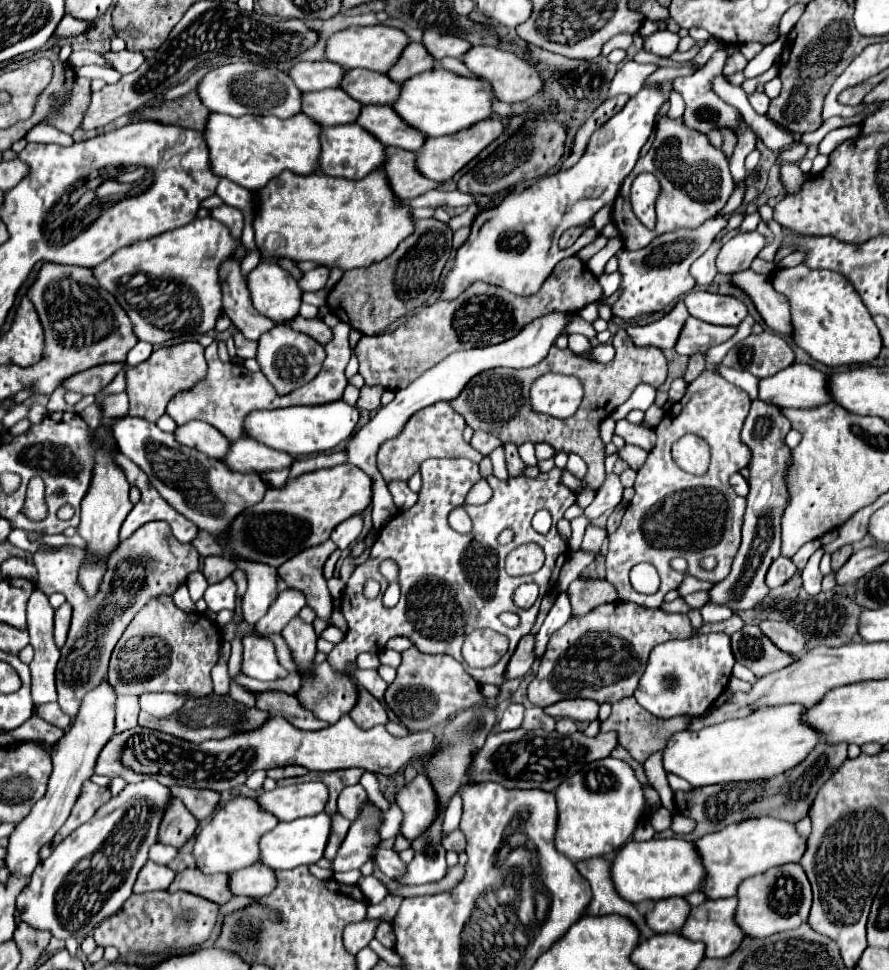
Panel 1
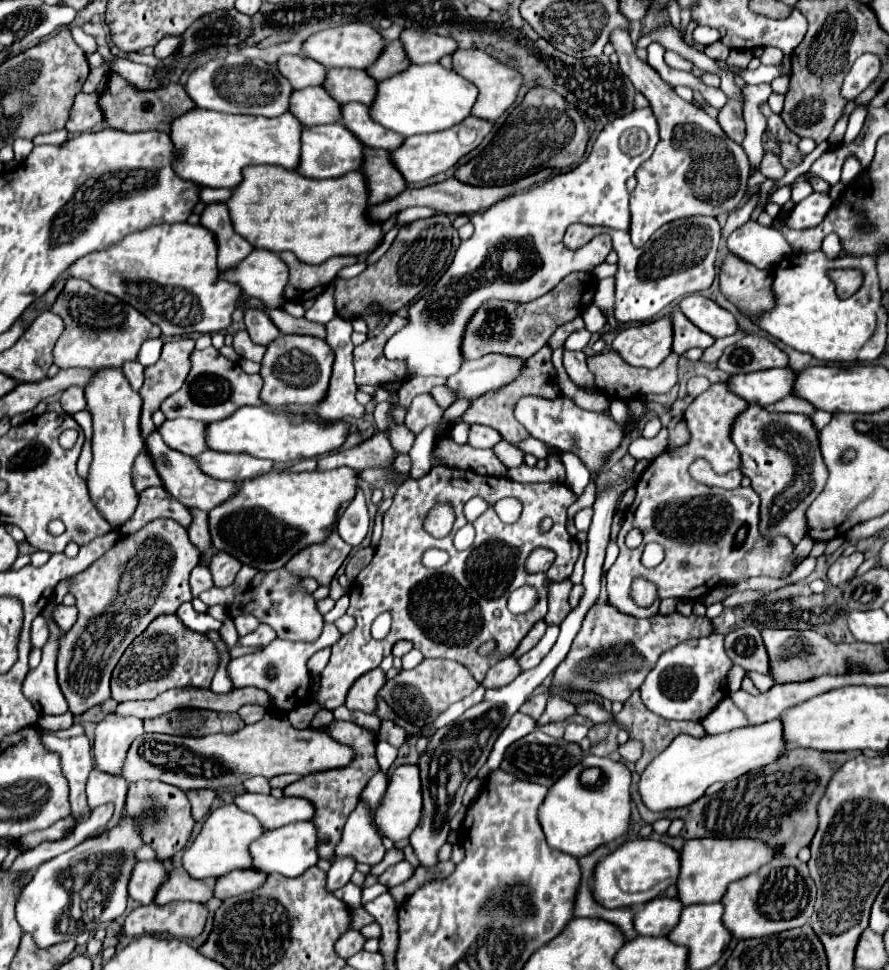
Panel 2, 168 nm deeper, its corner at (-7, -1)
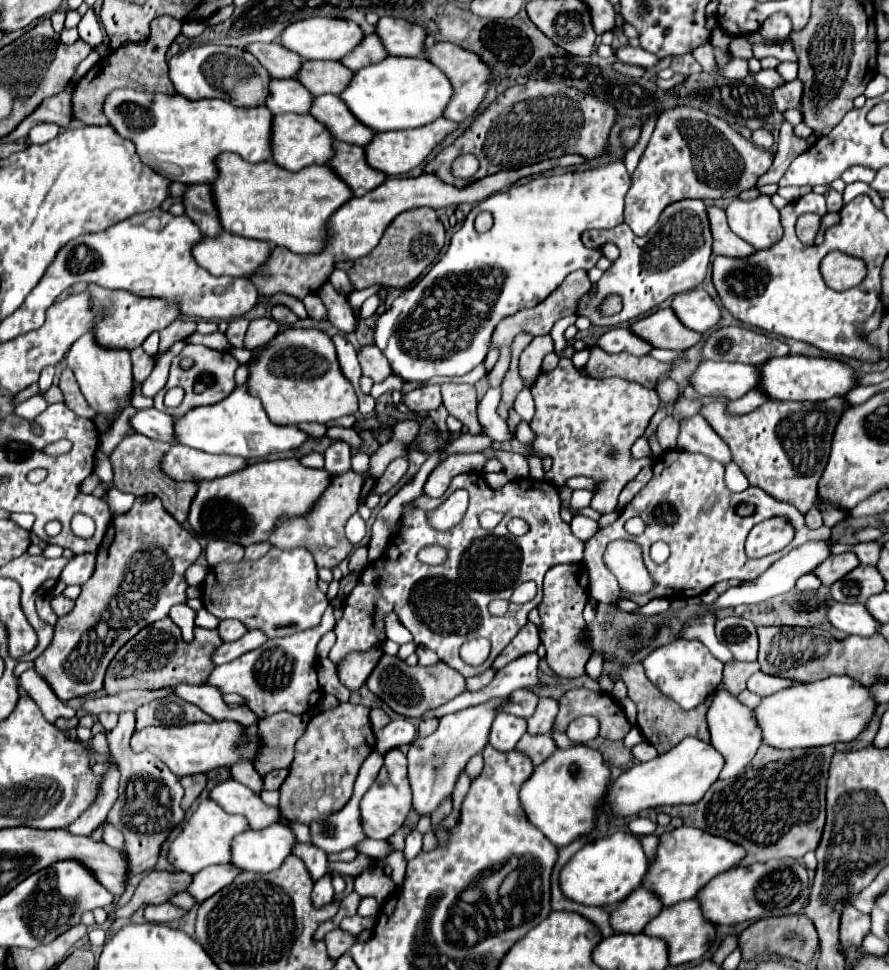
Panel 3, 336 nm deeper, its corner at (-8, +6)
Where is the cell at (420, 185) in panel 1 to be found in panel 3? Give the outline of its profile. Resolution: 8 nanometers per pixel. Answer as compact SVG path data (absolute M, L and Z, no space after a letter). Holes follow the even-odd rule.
M338 141L330 167L334 167L334 171L350 185L350 189L354 189L356 197L370 193L386 181L386 175L382 171L368 165L366 149L360 145Z

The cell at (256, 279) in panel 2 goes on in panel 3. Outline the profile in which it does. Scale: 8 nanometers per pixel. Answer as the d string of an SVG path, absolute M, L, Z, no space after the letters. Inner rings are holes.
M222 231L214 239L202 237L192 253L196 263L216 277L252 277L270 259L270 245Z

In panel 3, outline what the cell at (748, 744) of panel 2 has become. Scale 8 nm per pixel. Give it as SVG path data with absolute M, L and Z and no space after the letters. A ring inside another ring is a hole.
M686 737L670 751L654 757L652 761L638 763L630 771L622 773L612 783L610 793L606 795L608 805L604 805L604 809L614 809L616 815L626 817L642 809L652 809L660 805L688 805L700 801L700 797L718 779L718 773L724 769L724 761L724 755L718 753L718 749L714 749L710 743L696 737Z

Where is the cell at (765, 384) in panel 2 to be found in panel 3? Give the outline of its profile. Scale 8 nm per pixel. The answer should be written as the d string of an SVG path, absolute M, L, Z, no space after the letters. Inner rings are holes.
M702 361L690 377L692 387L700 395L722 397L728 401L744 397L748 391L758 389L756 365Z

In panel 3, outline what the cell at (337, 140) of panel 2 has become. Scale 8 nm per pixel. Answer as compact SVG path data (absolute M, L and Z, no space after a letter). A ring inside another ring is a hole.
M276 115L274 117L274 157L280 167L300 171L310 165L328 165L334 157L334 135L330 129L310 115Z

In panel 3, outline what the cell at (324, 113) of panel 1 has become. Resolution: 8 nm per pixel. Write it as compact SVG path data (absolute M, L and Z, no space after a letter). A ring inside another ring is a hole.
M272 79L270 81L270 97L266 99L266 107L274 113L308 113L314 103L314 95L296 79Z

